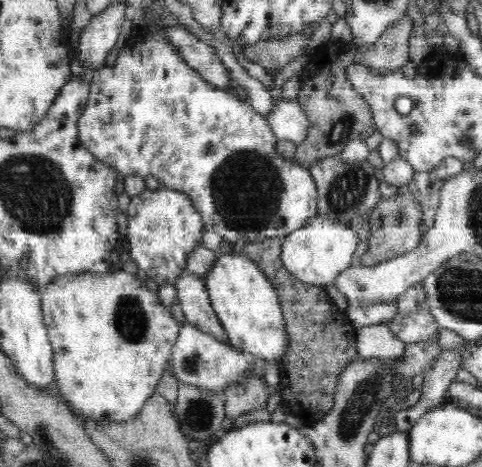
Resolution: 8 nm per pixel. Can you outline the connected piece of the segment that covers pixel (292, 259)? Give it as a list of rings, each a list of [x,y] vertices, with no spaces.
[[[312,216],[308,224],[288,234],[282,242],[281,260],[284,268],[301,282],[327,286],[334,283],[344,270],[352,266],[352,256],[358,246],[356,234],[342,221],[328,216]]]

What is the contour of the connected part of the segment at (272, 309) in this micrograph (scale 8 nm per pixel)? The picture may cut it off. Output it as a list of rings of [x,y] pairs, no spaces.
[[[238,249],[227,254],[218,254],[216,264],[206,274],[211,305],[228,334],[230,344],[260,360],[283,361],[288,352],[288,333],[283,319],[283,310],[274,286],[262,270]]]

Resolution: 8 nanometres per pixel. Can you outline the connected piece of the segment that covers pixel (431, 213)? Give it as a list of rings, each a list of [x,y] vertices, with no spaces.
[[[447,156],[428,172],[415,171],[409,182],[409,194],[415,196],[416,203],[420,204],[420,211],[424,214],[423,235],[433,228],[437,207],[440,200],[439,192],[443,182],[464,171],[464,162]]]

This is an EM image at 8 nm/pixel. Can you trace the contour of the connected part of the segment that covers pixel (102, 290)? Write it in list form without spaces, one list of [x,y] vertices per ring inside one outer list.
[[[122,270],[102,274],[66,274],[62,277],[57,277],[55,281],[51,281],[44,288],[38,289],[44,324],[55,355],[55,379],[58,396],[62,397],[80,418],[88,417],[90,420],[114,421],[115,423],[128,422],[136,413],[140,412],[144,402],[154,394],[160,379],[164,376],[164,370],[170,361],[169,358],[173,352],[172,347],[178,339],[178,332],[180,332],[181,326],[170,315],[168,307],[161,303],[158,304],[157,293],[150,291],[146,285],[142,280],[138,280],[136,275]]]

